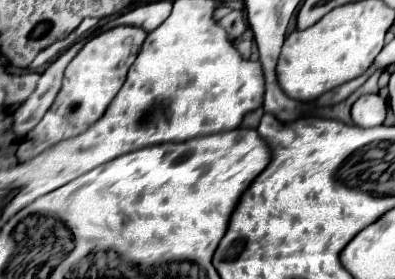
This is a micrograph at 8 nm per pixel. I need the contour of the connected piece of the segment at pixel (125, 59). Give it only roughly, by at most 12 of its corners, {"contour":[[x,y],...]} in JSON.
{"contour":[[147,33],[91,37],[51,109],[19,143],[29,161],[85,133],[123,87]]}

